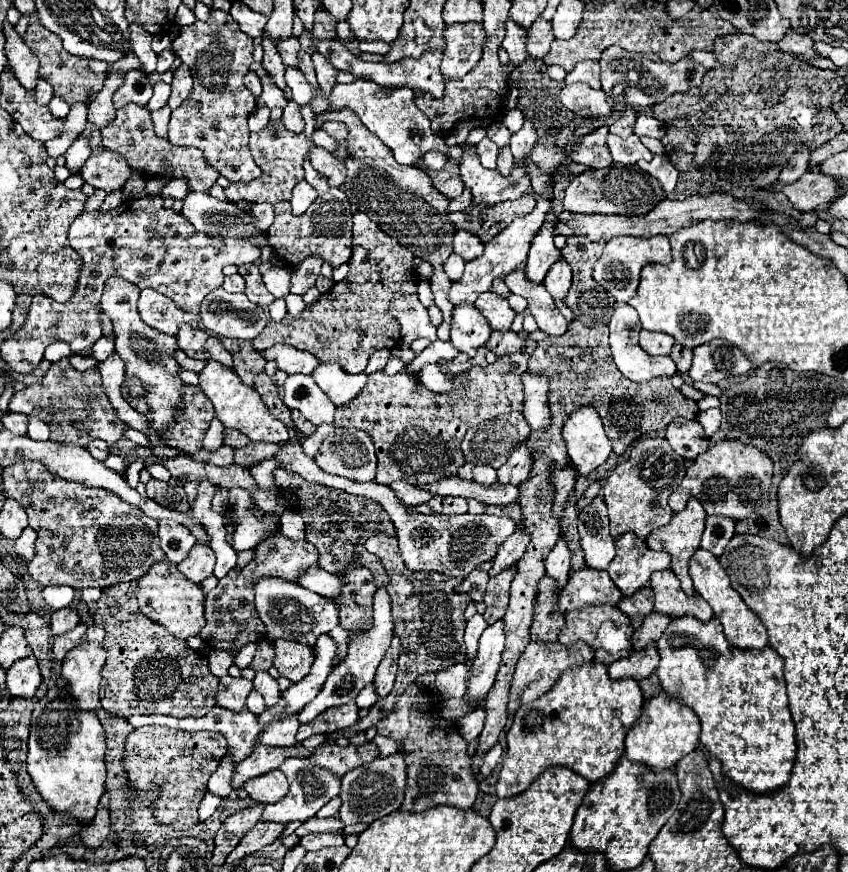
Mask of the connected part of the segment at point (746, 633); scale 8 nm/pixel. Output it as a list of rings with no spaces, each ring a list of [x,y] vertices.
[[[698,549],[690,559],[690,577],[694,581],[696,593],[702,595],[710,603],[710,607],[714,609],[714,615],[720,619],[724,633],[726,633],[726,639],[732,645],[736,645],[740,649],[762,649],[764,645],[768,645],[768,633],[766,633],[764,623],[756,617],[756,613],[742,601],[740,593],[732,587],[730,577],[726,575],[718,557],[714,557],[706,549]]]

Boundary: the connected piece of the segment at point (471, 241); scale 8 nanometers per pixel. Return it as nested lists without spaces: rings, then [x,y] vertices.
[[[458,231],[454,237],[454,253],[458,253],[464,261],[472,261],[484,253],[484,243],[468,231]]]

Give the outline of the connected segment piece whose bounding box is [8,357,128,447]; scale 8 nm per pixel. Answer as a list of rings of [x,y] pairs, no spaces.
[[[68,357],[52,363],[44,379],[14,393],[8,407],[14,413],[28,413],[42,419],[50,429],[51,441],[72,443],[80,447],[86,447],[92,439],[102,439],[106,441],[106,445],[116,445],[116,441],[128,427],[116,415],[112,403],[108,401],[98,367],[92,367],[88,371],[76,371],[70,365]]]

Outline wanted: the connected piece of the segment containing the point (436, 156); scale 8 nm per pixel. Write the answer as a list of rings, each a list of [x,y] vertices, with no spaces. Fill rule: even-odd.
[[[430,151],[430,153],[424,155],[424,163],[426,163],[430,169],[438,171],[438,169],[444,167],[444,163],[446,163],[446,155],[440,153],[440,151]]]

